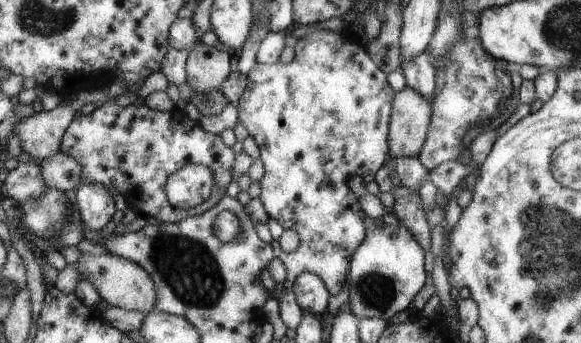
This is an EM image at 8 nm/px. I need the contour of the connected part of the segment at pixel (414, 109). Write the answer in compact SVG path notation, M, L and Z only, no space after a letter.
M406 85L391 102L388 152L392 158L416 155L430 128L431 105L419 91Z

